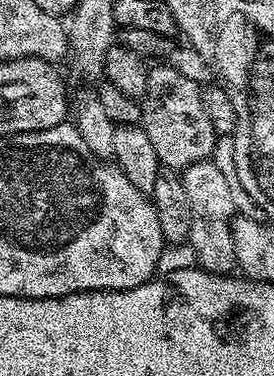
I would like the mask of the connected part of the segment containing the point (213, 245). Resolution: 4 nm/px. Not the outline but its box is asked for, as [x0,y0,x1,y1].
[181,159,237,275]

